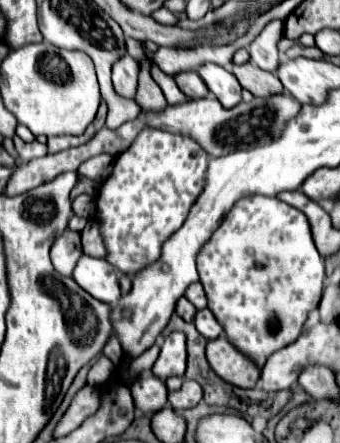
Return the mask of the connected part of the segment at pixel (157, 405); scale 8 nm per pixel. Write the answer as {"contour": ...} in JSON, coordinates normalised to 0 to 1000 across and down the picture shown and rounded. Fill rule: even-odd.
{"contour":[[[432,842],[432,847],[415,847],[385,869],[385,887],[391,887],[397,923],[409,923],[421,937],[450,937],[456,928],[485,919],[497,883],[474,856]]]}

